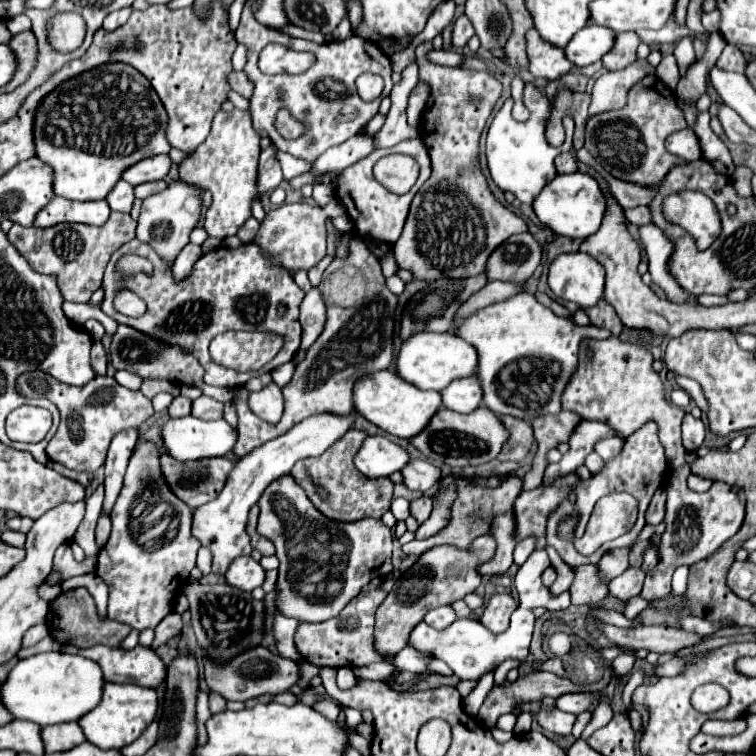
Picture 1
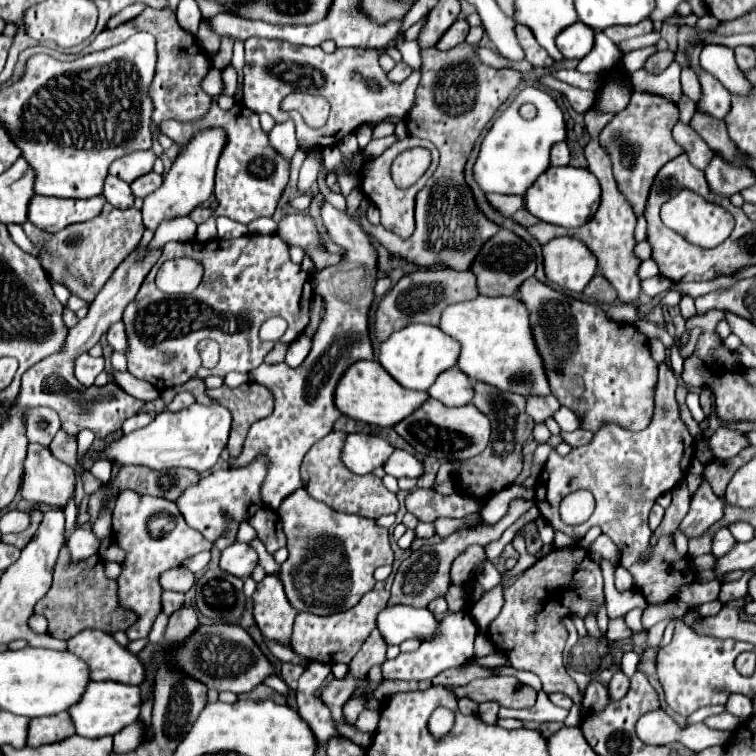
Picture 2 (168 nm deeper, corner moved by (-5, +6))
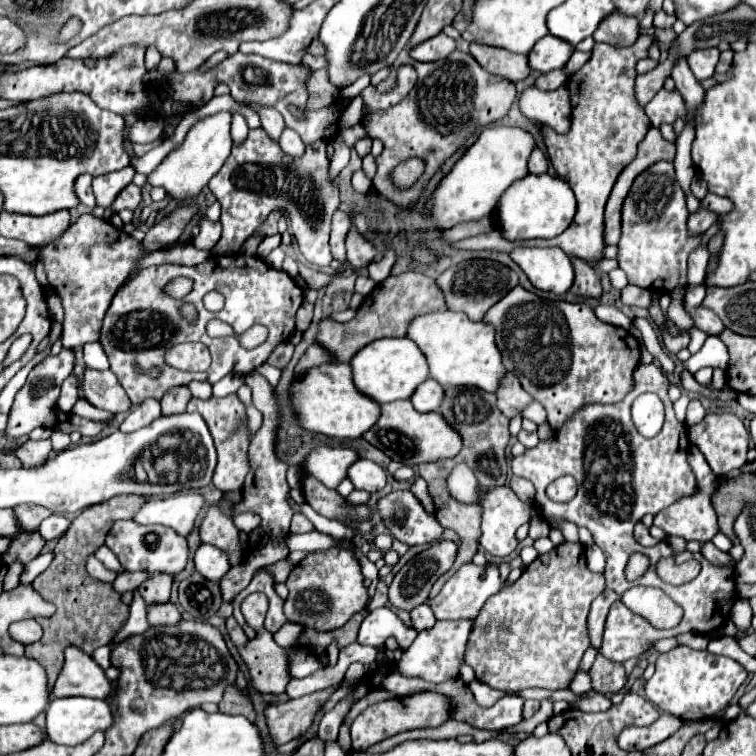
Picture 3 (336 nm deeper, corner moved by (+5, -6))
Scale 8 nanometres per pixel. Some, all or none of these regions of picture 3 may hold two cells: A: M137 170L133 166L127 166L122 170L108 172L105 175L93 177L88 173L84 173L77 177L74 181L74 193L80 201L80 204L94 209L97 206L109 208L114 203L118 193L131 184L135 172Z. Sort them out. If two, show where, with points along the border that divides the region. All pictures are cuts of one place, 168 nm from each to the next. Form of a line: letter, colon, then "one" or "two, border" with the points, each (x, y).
A: two, border (93, 177), (90, 185), (97, 205)

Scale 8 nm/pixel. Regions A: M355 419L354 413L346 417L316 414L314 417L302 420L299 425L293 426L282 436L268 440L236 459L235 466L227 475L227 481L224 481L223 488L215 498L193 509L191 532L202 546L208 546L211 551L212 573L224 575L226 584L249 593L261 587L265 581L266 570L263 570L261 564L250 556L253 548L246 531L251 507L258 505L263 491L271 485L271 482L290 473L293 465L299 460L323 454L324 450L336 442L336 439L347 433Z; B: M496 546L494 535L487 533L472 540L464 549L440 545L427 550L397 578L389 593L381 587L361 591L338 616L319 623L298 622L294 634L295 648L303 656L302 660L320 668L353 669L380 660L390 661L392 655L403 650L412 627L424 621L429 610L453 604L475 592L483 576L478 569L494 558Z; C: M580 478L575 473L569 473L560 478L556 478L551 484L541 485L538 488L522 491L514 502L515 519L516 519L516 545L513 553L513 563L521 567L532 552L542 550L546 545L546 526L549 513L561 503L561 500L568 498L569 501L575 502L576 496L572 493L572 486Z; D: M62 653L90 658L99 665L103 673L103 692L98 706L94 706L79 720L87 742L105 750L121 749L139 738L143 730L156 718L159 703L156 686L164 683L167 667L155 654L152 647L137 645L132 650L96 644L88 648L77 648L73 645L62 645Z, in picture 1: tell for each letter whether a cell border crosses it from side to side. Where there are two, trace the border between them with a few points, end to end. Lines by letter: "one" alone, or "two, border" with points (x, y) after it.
A: two, border (249, 555), (244, 554), (235, 557), (228, 564), (224, 574)
B: two, border (388, 593), (374, 612), (373, 645), (374, 649), (381, 656), (388, 654), (390, 656)
C: two, border (517, 542), (527, 536), (532, 536), (535, 539), (536, 548)
D: two, border (104, 683), (128, 682), (153, 688)

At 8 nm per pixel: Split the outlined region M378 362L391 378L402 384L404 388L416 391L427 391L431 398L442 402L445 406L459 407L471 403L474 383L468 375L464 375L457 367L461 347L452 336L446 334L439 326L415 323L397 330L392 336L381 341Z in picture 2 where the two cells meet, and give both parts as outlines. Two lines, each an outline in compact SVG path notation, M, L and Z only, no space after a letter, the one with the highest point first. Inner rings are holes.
M410 324L381 342L378 362L390 373L391 378L409 390L427 391L441 372L457 366L460 359L460 343L439 326L431 324Z
M454 366L436 377L434 384L427 390L431 398L442 402L445 406L459 407L471 403L474 383L460 368Z

